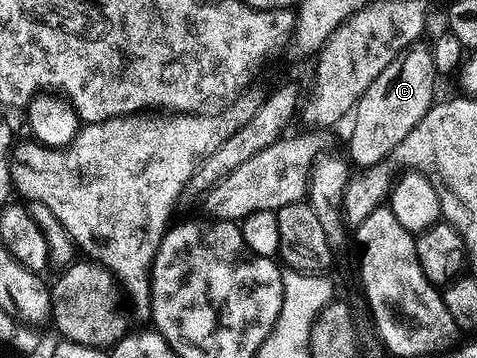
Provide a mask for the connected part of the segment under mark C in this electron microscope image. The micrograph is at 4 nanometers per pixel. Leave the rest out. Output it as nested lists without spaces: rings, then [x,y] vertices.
[[[416,44],[403,51],[401,57],[389,66],[359,98],[351,121],[353,128],[349,138],[350,161],[360,169],[380,165],[391,153],[403,145],[405,136],[423,119],[425,112],[436,101],[435,81],[437,75],[433,68],[431,51],[426,45]]]

